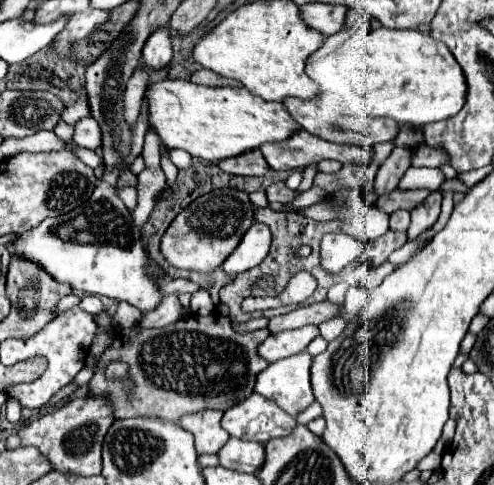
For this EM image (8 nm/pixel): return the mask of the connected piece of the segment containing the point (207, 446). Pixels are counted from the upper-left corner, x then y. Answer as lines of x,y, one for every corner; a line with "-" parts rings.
206,409
180,417
180,425
196,437
198,453
218,453
218,449
228,441
228,433
220,425
222,411

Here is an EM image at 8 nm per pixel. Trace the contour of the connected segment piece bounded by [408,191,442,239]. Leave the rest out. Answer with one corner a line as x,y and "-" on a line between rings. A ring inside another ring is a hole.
432,191
430,197
426,197
426,201
422,205
418,205
416,209
410,211
412,221
408,227
408,239
418,237
422,231
426,231
428,227
432,227
440,215
440,203
442,203
442,193
440,191

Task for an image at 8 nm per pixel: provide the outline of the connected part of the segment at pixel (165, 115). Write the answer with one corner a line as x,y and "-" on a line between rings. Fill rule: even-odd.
166,79
158,83
150,83
146,89
148,101
148,127
154,131
166,149
184,149
192,157
200,157
204,161
220,161
226,157
236,157
248,149
258,149
262,143
284,141
294,131
298,131
298,123
288,117
282,103
264,101
254,97
244,87
204,87
186,79

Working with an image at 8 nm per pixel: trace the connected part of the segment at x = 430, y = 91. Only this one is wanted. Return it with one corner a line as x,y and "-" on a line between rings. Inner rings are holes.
350,11
346,27
324,39
322,47
306,61
308,75
320,85
320,93
330,93
342,113
356,117
390,117
400,125
426,125
458,113
466,97
466,79
454,55
430,35
418,29
388,29
374,23
362,11

